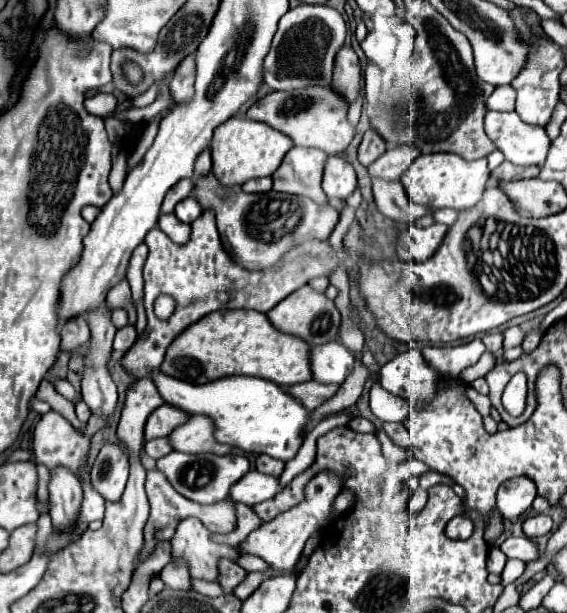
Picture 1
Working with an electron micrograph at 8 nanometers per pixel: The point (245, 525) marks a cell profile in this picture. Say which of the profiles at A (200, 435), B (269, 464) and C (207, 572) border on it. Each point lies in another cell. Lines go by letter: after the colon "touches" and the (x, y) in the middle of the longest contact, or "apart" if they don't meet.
A: apart
B: apart
C: touches (222, 543)

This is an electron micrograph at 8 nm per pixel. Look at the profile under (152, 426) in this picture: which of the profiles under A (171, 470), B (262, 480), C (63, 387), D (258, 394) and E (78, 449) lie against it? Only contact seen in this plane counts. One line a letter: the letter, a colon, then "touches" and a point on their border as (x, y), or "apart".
A: apart
B: apart
C: apart
D: touches (177, 407)
E: apart

